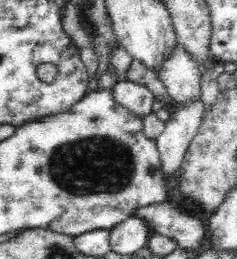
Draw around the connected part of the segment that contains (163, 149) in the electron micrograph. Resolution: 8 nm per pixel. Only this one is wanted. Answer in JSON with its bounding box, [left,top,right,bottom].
[156,100,204,179]

